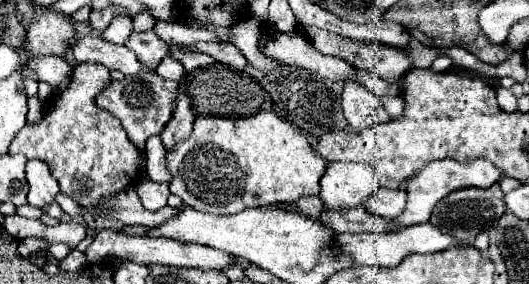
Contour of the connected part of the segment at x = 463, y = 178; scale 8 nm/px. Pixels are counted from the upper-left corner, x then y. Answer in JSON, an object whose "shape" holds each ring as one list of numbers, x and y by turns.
{"shape":[[438,160,438,162,432,162,428,166,424,166,424,172,416,174,410,182,408,182,408,188,406,188,406,194,408,194,408,206,406,210,396,218,398,222,398,228,406,228,406,226,412,226,412,224,422,224,422,222,428,222,430,220,430,214,432,214,432,208,436,206,438,200,442,200,444,196,448,196,450,192,454,190,462,190,462,188,490,188,492,184,500,182,502,180,502,172,500,168,496,168,492,162,488,160,470,160,468,164,460,164,456,160]]}

